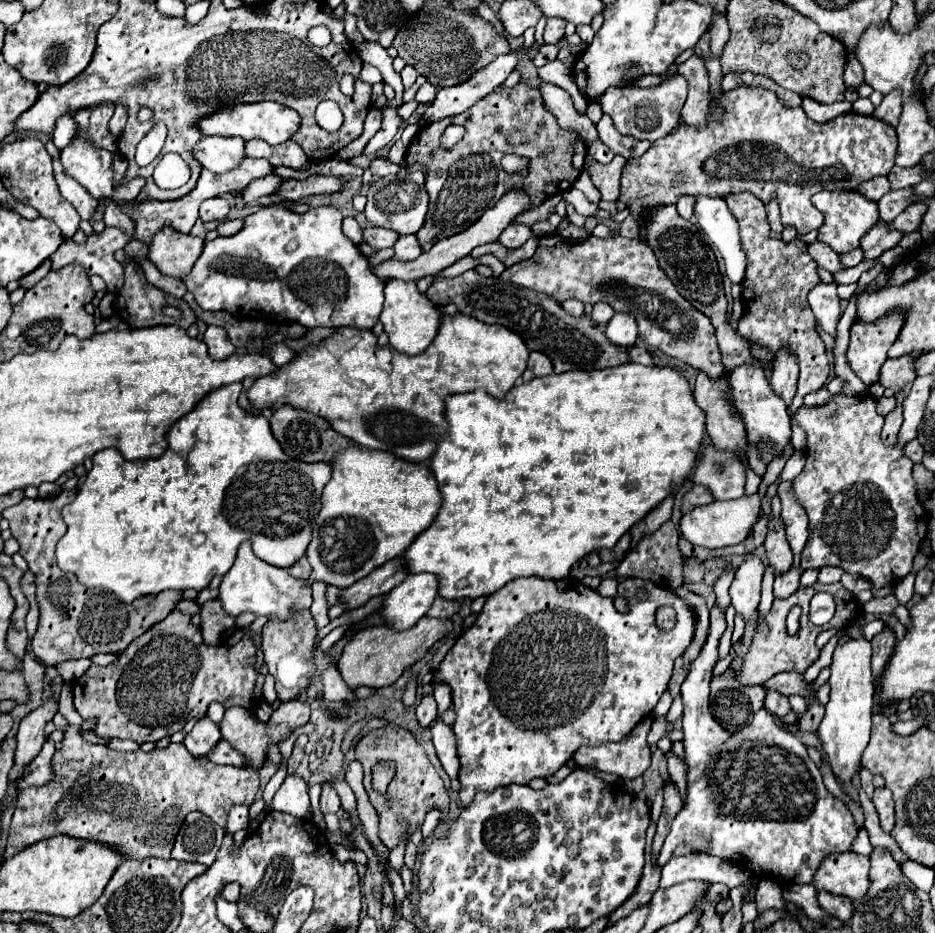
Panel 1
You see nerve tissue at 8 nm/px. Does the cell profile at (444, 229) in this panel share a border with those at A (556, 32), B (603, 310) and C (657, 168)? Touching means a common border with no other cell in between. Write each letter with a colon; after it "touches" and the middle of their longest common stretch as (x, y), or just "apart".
A: apart
B: apart
C: apart

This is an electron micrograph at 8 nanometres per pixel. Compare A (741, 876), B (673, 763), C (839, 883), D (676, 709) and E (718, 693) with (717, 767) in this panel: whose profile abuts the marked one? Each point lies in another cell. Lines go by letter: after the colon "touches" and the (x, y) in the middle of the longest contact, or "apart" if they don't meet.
A: touches (730, 861)
B: touches (685, 777)
C: touches (822, 862)
D: touches (682, 705)
E: touches (718, 721)

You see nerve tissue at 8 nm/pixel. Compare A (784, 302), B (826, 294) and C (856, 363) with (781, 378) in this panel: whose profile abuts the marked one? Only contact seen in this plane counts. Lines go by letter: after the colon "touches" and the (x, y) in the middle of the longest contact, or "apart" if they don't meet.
A: touches (798, 370)
B: apart
C: apart

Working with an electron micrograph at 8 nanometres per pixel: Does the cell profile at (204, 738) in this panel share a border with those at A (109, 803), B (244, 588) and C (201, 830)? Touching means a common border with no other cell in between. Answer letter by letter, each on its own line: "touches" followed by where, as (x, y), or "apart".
A: touches (192, 754)
B: apart
C: apart

